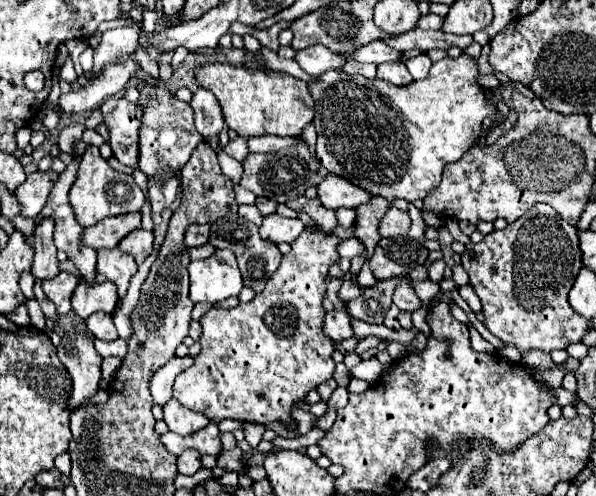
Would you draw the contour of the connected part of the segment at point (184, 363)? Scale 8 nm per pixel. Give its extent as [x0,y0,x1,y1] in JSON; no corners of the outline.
[151,356,193,406]

